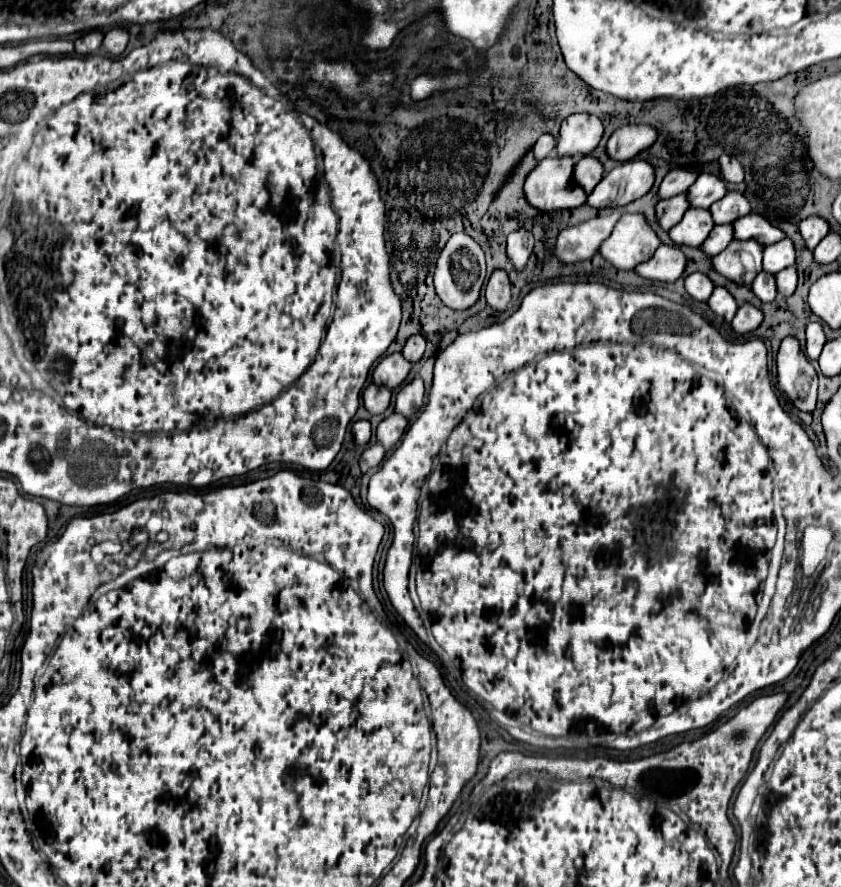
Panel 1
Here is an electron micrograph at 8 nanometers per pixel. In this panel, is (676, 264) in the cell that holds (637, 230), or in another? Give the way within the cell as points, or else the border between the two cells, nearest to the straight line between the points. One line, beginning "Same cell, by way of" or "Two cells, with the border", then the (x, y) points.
Two cells, with the border (631, 272), (640, 262), (648, 261), (649, 259), (651, 259), (651, 257), (653, 257), (653, 255), (655, 254), (655, 251), (662, 244)

